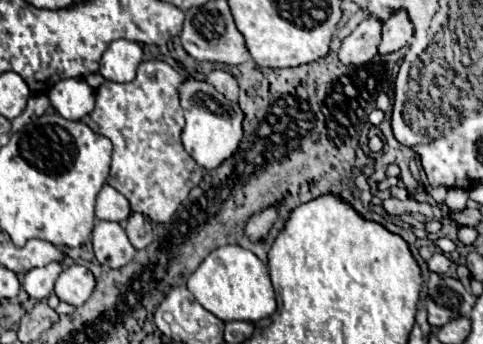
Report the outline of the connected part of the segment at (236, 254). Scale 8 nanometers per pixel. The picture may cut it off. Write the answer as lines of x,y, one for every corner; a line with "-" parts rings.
224,245
214,249
188,277
188,289
206,311
222,321
256,323
276,311
276,299
272,291
272,281
268,279
268,267
252,251
240,245

